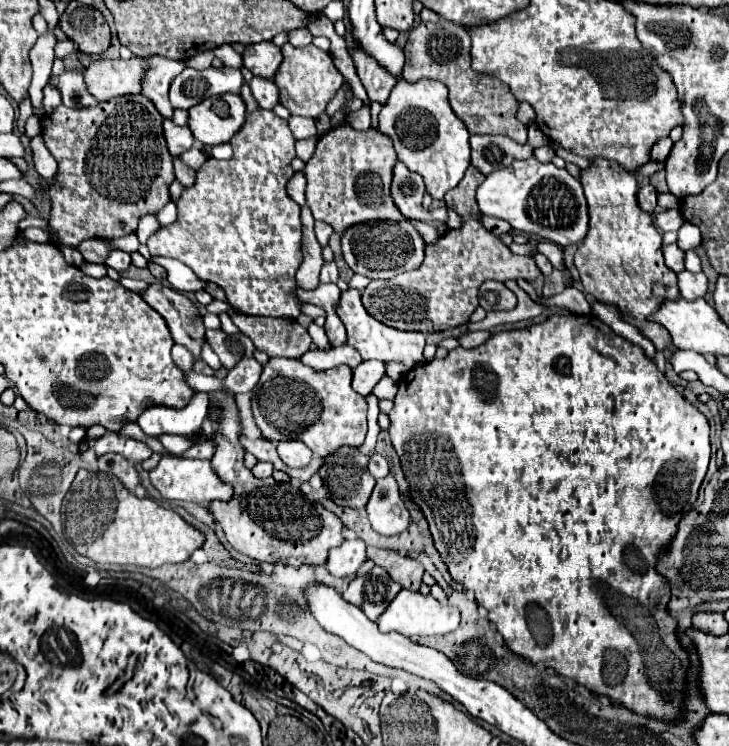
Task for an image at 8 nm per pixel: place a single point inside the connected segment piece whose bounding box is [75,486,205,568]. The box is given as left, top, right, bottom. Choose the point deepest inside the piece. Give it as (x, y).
(142, 532)

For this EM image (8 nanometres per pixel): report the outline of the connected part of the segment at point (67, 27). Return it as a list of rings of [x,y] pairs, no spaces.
[[[69,2],[67,10],[59,18],[59,26],[69,40],[85,54],[101,54],[109,48],[111,32],[103,14],[81,2]]]

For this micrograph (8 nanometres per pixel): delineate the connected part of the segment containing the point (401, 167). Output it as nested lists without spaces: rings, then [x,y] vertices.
[[[397,162],[393,170],[391,196],[401,214],[415,220],[427,220],[429,212],[423,210],[421,206],[423,194],[425,194],[423,178],[417,172],[411,172],[403,162]]]

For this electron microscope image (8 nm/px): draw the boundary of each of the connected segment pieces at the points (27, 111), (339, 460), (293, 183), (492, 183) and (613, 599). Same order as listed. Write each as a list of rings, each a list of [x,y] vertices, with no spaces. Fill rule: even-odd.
[[[23,98],[23,102],[19,104],[19,120],[17,120],[17,126],[19,126],[19,132],[25,132],[25,120],[33,114],[33,106],[31,106],[31,100],[29,98]]]
[[[341,446],[323,460],[319,476],[335,504],[365,508],[375,486],[375,478],[367,472],[367,460],[351,446]]]
[[[295,172],[293,178],[287,182],[287,194],[297,202],[305,204],[305,172]]]
[[[535,156],[527,160],[515,160],[511,168],[491,172],[477,190],[477,204],[485,216],[501,218],[515,230],[537,234],[559,244],[581,242],[587,234],[587,202],[583,186],[567,170],[555,164],[543,164]]]
[[[555,314],[541,324],[497,332],[477,348],[455,348],[443,360],[431,360],[409,370],[399,380],[395,408],[389,418],[393,448],[399,454],[411,498],[429,522],[435,548],[453,580],[475,592],[477,604],[489,612],[489,620],[495,622],[509,648],[531,662],[545,662],[557,674],[587,686],[599,696],[607,696],[611,702],[625,704],[637,714],[659,720],[677,718],[683,696],[683,680],[679,684],[677,678],[685,674],[687,652],[675,638],[677,624],[667,614],[667,602],[671,598],[669,582],[657,574],[655,562],[657,554],[673,538],[685,508],[693,508],[705,478],[711,456],[707,416],[667,382],[665,374],[637,344],[617,336],[599,318]]]

